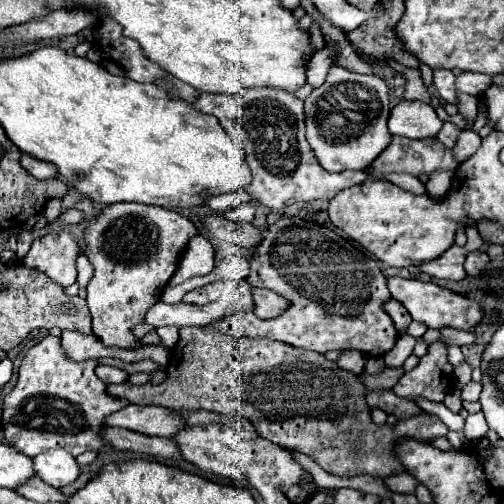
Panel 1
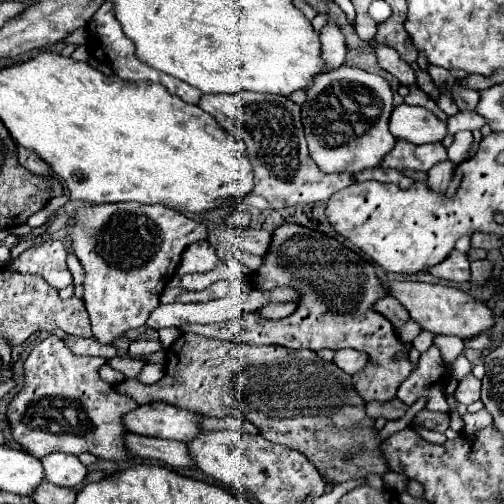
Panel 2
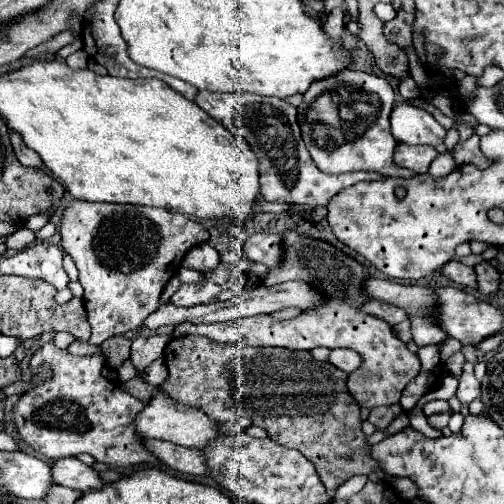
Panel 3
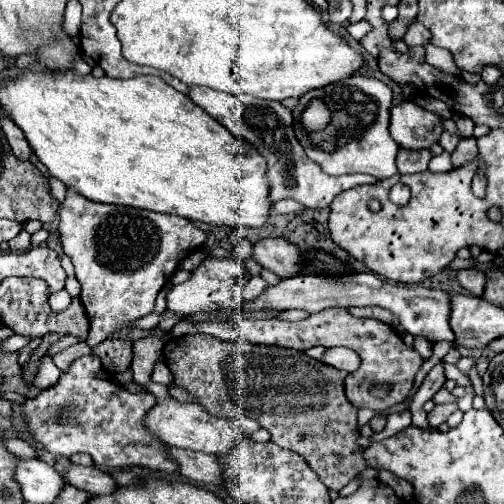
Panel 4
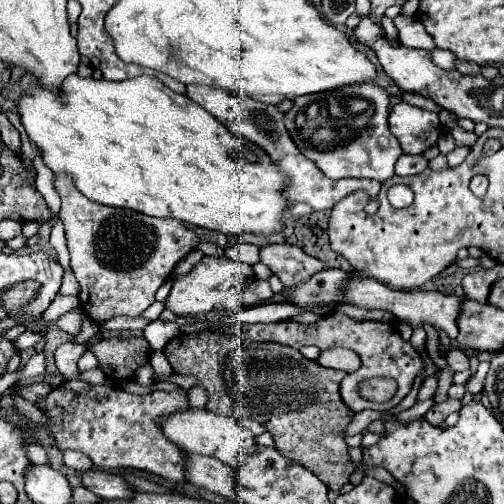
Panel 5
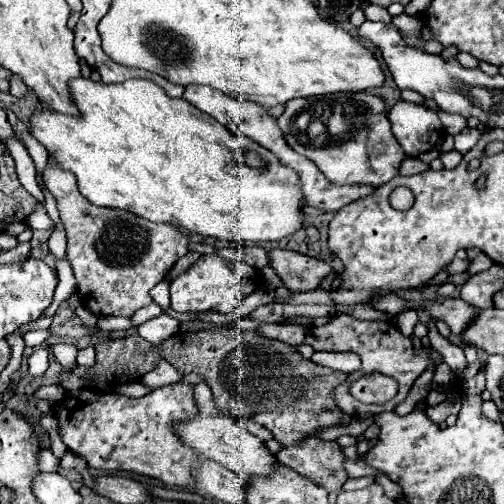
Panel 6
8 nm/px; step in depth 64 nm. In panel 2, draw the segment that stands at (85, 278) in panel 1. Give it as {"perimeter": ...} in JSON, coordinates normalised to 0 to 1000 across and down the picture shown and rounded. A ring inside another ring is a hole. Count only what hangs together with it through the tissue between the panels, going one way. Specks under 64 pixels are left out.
{"perimeter":[[[147,504],[135,508],[135,532],[139,532],[143,548],[147,548],[147,563],[159,563],[163,567],[163,560],[167,560],[167,532],[163,532],[159,516]]]}

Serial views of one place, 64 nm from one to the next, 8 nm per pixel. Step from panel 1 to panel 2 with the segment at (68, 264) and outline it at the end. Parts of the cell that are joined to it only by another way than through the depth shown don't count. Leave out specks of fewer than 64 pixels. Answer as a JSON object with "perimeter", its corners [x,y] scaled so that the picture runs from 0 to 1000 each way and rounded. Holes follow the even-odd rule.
{"perimeter":[[[75,476],[63,492],[56,492],[36,516],[24,516],[16,528],[20,536],[56,540],[56,544],[79,544],[95,563],[107,571],[131,571],[143,563],[143,544],[131,528],[135,508],[135,484],[119,476]]]}

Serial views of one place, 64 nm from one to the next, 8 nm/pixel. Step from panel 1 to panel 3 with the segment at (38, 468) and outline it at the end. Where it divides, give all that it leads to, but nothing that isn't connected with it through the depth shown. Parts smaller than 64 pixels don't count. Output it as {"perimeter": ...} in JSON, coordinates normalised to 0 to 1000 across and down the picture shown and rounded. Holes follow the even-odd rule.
{"perimeter":[[[147,905],[131,909],[111,909],[99,921],[103,933],[103,952],[119,964],[135,964],[159,976],[175,976],[183,968],[202,968],[202,952],[194,948],[190,933],[171,925]]]}

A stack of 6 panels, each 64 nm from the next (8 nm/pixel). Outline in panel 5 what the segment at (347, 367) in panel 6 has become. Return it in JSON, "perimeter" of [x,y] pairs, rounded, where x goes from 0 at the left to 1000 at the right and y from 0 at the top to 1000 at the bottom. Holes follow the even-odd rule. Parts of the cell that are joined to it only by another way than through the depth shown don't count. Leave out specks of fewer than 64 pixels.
{"perimeter":[[[687,690],[639,694],[631,718],[639,726],[671,730],[671,734],[683,734],[683,738],[706,738],[714,730],[714,706],[706,706],[702,694],[687,694]]]}

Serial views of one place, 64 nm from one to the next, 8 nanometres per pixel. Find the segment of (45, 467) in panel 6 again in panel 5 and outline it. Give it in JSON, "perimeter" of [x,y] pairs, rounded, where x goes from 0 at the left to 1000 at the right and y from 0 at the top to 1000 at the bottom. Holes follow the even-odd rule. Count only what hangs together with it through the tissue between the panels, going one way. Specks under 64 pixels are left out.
{"perimeter":[[[52,881],[48,893],[56,897],[52,905],[56,905],[56,913],[60,913],[63,921],[95,921],[91,893],[87,893],[83,885],[75,885],[75,881]]]}

